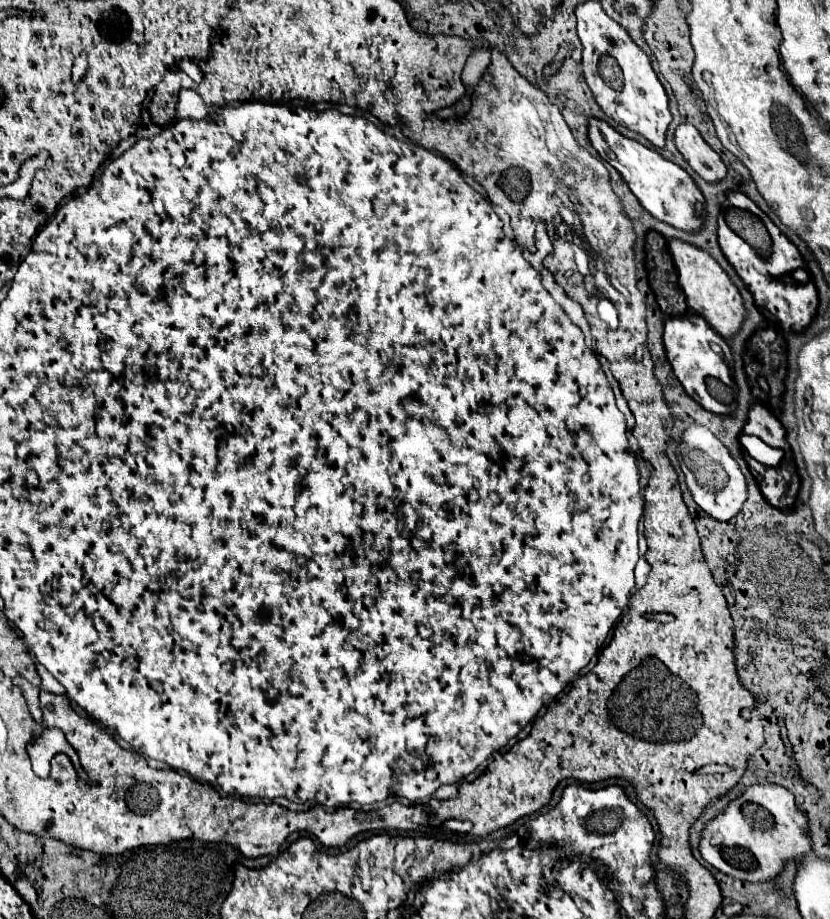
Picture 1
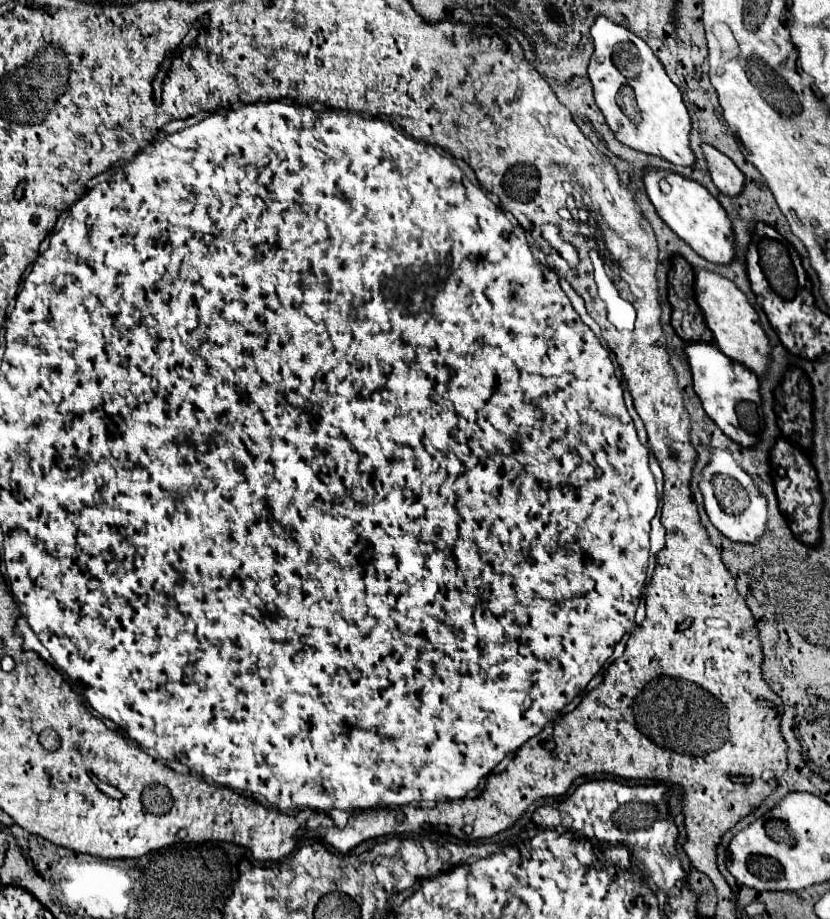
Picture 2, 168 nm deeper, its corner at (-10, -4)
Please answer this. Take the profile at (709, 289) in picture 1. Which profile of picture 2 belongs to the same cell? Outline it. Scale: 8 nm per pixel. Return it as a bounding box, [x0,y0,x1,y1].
[695,269,771,375]

